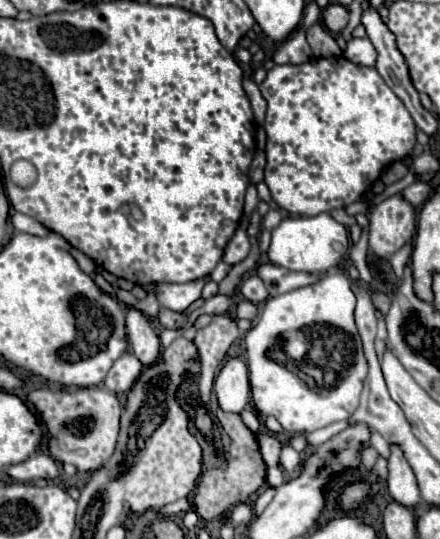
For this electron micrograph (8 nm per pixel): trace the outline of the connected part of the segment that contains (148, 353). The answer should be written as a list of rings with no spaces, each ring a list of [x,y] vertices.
[[[128,308],[126,312],[126,334],[134,356],[142,362],[142,366],[150,366],[158,360],[160,354],[160,338],[152,330],[148,316],[136,308]]]

